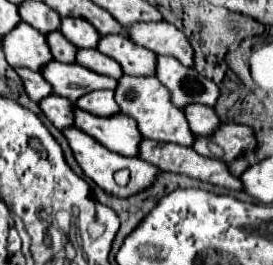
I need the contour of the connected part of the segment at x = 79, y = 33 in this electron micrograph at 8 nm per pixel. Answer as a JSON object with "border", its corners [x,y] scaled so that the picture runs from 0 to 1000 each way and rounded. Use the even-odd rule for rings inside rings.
{"border":[[[231,64],[231,102],[216,117],[289,185],[355,185],[363,125],[311,72],[267,72],[267,64],[245,72],[245,64]]]}

